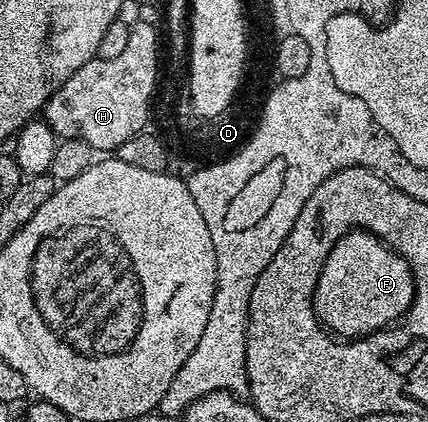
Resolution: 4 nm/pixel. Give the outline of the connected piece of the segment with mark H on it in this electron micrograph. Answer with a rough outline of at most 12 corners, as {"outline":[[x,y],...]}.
{"outline":[[153,24],[87,60],[42,109],[63,139],[108,154],[143,123]]}

